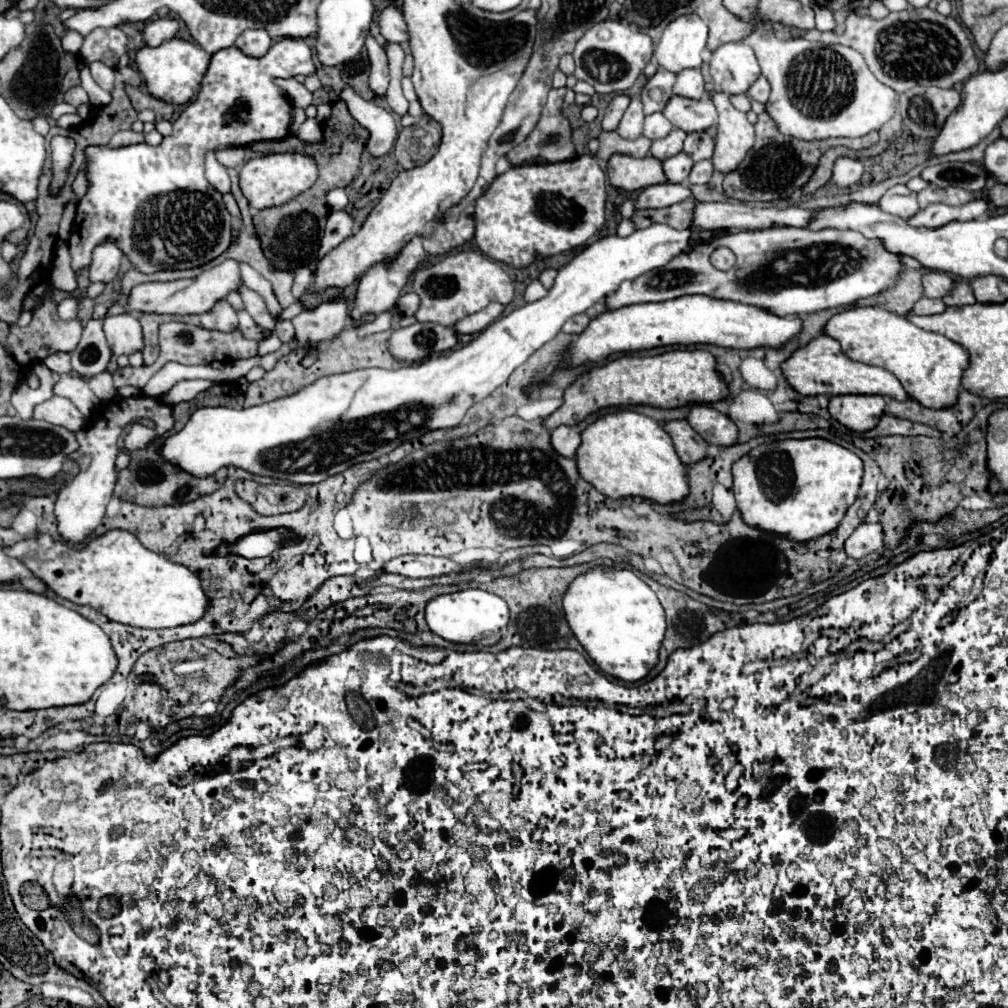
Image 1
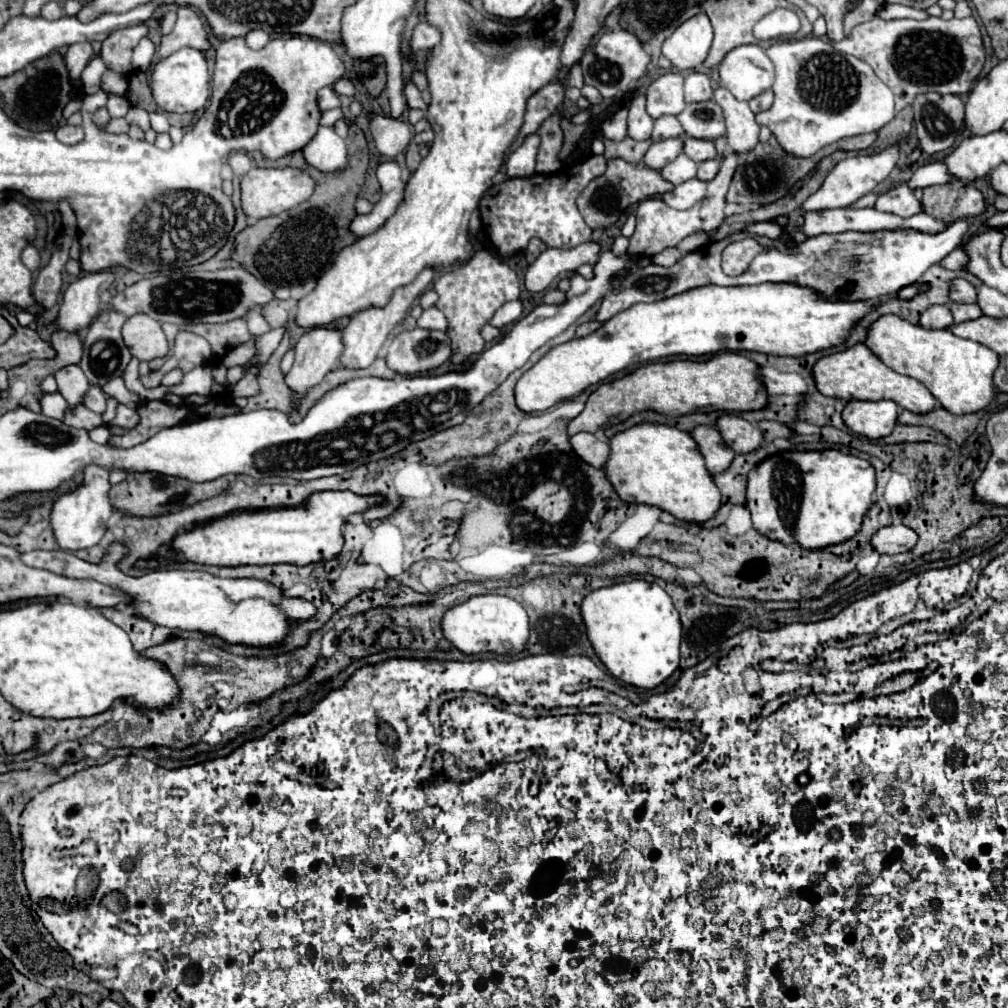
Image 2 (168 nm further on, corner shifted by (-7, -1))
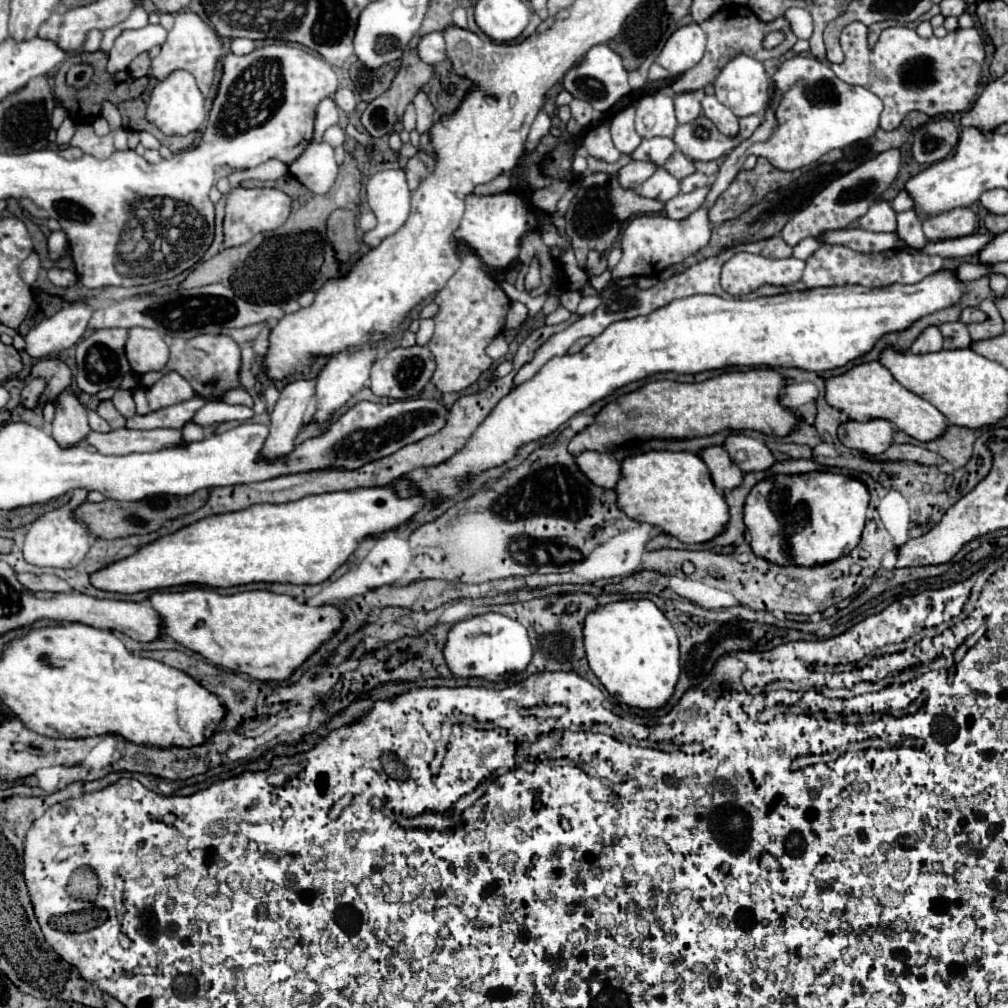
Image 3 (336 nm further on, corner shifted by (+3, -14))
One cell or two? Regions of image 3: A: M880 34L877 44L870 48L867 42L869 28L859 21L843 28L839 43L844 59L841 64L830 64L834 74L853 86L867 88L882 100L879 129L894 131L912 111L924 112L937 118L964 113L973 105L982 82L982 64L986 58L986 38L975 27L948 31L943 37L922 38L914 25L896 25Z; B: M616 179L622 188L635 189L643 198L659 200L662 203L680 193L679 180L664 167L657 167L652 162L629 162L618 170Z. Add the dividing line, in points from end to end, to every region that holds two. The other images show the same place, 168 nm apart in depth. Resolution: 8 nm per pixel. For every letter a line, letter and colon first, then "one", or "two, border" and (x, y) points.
A: one
B: two, border (657, 167), (646, 179), (635, 189)

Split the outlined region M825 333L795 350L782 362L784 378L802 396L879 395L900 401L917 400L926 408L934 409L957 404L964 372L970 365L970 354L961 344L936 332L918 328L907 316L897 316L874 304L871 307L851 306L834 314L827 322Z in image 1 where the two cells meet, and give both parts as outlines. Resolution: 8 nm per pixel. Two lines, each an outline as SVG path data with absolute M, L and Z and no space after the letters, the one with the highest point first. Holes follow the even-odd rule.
M874 304L871 307L851 306L834 314L827 322L825 333L837 340L851 360L892 372L910 399L926 408L943 409L957 404L964 372L970 365L970 354L961 344L918 328L907 316L897 316Z
M828 335L814 338L807 346L795 350L790 358L782 362L782 371L788 384L802 396L832 397L855 394L879 395L900 401L910 399L909 394L892 372L851 360L844 354L837 340Z

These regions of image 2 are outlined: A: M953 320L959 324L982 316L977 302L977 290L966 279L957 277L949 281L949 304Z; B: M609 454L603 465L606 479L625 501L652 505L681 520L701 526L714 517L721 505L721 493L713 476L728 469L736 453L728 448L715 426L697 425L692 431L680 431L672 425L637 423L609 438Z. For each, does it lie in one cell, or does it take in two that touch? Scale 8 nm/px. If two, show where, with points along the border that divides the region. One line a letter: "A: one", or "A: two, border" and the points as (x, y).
A: two, border (949, 302), (963, 302), (976, 302)
B: two, border (689, 432), (703, 458), (705, 467), (713, 475)

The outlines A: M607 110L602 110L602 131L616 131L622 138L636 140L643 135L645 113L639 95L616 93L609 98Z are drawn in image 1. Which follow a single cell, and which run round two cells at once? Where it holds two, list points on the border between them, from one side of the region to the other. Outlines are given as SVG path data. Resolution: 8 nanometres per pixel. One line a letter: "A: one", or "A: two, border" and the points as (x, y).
A: two, border (631, 95), (622, 113), (616, 130)

